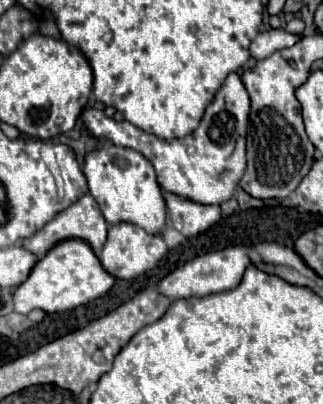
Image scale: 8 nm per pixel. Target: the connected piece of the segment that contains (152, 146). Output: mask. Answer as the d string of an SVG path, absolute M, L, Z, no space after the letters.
M230 73L218 93L214 95L212 103L206 107L206 113L190 135L164 141L152 133L138 129L132 123L116 123L114 119L106 117L102 109L96 109L94 103L88 103L82 111L82 123L86 125L92 137L106 139L114 145L134 149L142 153L146 159L152 161L156 169L158 183L164 191L174 193L178 197L186 197L190 201L198 201L202 205L220 205L234 195L234 189L244 175L246 167L246 127L248 127L248 111L250 111L250 97L246 87L242 85L238 73Z

